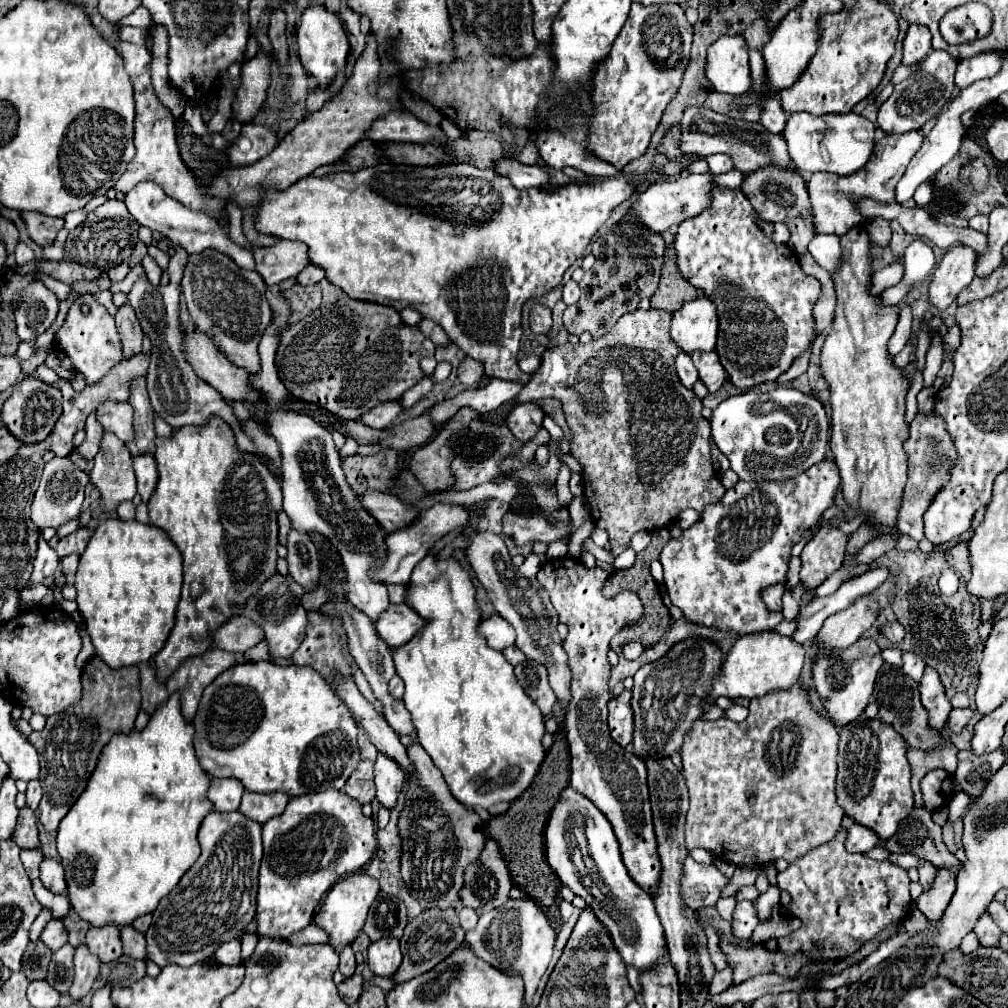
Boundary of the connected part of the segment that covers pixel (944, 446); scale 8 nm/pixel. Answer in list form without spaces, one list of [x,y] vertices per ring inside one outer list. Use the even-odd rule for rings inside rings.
[[[918,414],[910,426],[910,436],[906,440],[906,456],[908,456],[908,480],[904,486],[904,496],[902,496],[902,506],[900,514],[896,520],[896,530],[900,534],[912,536],[916,542],[924,538],[924,524],[922,524],[922,514],[930,506],[934,494],[948,482],[948,470],[956,458],[956,450],[952,446],[952,440],[944,428],[944,422],[934,416],[934,414]]]

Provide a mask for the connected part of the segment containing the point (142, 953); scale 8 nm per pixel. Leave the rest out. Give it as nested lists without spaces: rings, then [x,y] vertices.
[[[132,926],[120,928],[120,938],[124,946],[124,954],[134,960],[146,960],[146,940],[144,934],[134,930]]]

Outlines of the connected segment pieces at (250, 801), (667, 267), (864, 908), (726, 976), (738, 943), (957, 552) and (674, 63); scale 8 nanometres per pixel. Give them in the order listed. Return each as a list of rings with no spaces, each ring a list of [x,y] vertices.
[[[246,792],[242,796],[242,804],[240,804],[240,812],[246,818],[252,818],[254,822],[266,824],[270,818],[278,816],[280,812],[284,812],[286,804],[288,804],[288,796],[280,794],[280,792],[272,792],[272,794],[256,794],[256,792]]]
[[[668,252],[666,262],[662,266],[662,276],[660,276],[660,286],[656,294],[650,298],[652,308],[676,312],[684,302],[692,302],[698,298],[698,290],[688,284],[688,280],[680,274],[676,266],[676,256],[674,252]]]
[[[840,828],[840,832],[836,834],[834,840],[830,840],[818,848],[812,848],[802,860],[790,862],[786,870],[778,872],[778,878],[776,878],[778,888],[786,890],[792,898],[786,912],[792,918],[802,920],[800,930],[794,930],[778,940],[778,948],[786,956],[804,954],[806,958],[820,962],[820,964],[834,962],[834,960],[846,960],[846,958],[854,956],[864,944],[876,940],[882,930],[900,928],[902,920],[906,918],[906,914],[912,906],[912,898],[910,898],[910,890],[908,890],[910,878],[908,878],[906,870],[890,864],[888,860],[880,862],[880,860],[872,860],[864,854],[846,852],[844,836],[846,836],[846,830]]]
[[[724,968],[720,972],[714,974],[712,982],[708,984],[708,992],[710,994],[720,994],[730,986],[730,978],[732,978],[732,968]]]
[[[710,906],[710,908],[700,908],[700,910],[696,910],[696,918],[698,918],[698,924],[700,924],[700,926],[704,926],[704,922],[708,922],[708,926],[712,926],[712,928],[720,934],[720,950],[724,950],[724,954],[728,954],[728,966],[734,968],[734,984],[740,984],[740,982],[744,982],[746,978],[756,976],[756,974],[764,974],[764,972],[774,972],[774,974],[780,974],[780,976],[784,976],[784,978],[790,978],[790,976],[794,976],[802,966],[812,964],[812,962],[804,960],[802,956],[796,956],[796,958],[792,958],[792,960],[786,960],[786,958],[780,954],[780,950],[770,952],[770,950],[766,950],[764,946],[752,946],[752,944],[746,942],[746,940],[734,938],[730,924],[728,924],[726,920],[722,920],[720,914],[716,912],[716,908],[712,908],[712,906]]]
[[[958,542],[956,546],[948,548],[944,552],[944,558],[948,560],[948,564],[966,580],[970,578],[970,564],[968,564],[968,550],[966,550],[966,542]]]
[[[632,4],[628,22],[618,34],[610,56],[594,72],[594,116],[588,148],[602,160],[622,170],[628,162],[646,154],[650,136],[660,116],[680,88],[690,58],[692,26],[678,4]]]

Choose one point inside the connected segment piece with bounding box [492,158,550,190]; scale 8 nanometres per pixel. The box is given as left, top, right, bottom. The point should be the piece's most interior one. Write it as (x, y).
(522, 176)

